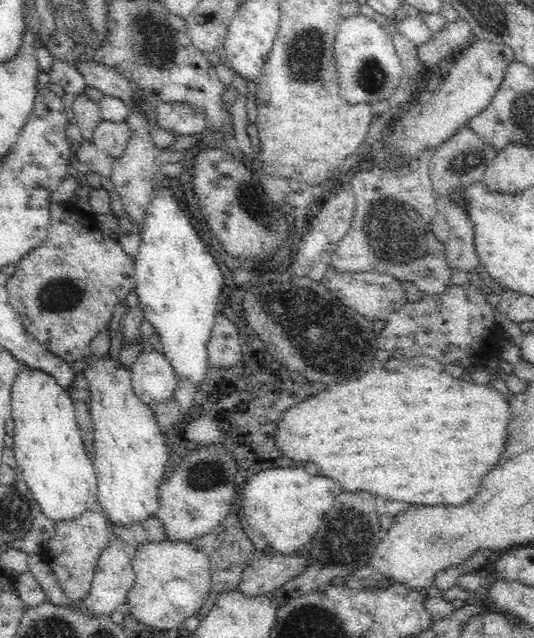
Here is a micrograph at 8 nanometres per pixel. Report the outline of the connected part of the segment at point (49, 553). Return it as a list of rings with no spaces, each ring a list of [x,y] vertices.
[[[98,508],[84,511],[71,520],[60,520],[55,523],[54,535],[48,540],[44,552],[40,554],[54,573],[61,590],[71,603],[82,602],[90,593],[95,578],[100,552],[109,540],[110,529],[104,513]]]

